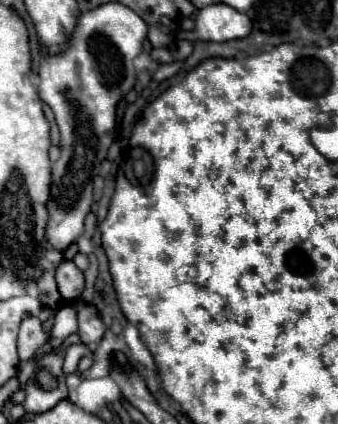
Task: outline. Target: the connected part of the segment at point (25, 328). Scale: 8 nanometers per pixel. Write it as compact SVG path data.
M28 316L22 320L20 324L20 334L18 334L18 356L20 362L28 362L28 360L38 360L38 350L48 344L50 334L44 332L42 324L38 318Z

